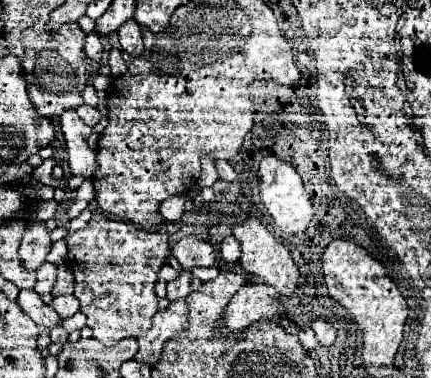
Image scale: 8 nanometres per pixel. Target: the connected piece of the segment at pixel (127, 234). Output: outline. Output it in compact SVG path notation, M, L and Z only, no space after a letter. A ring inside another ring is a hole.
M93 213L91 221L75 233L65 237L69 253L67 265L75 277L75 297L81 303L81 313L87 317L87 327L93 331L93 337L105 343L107 347L115 345L125 337L139 339L143 337L149 327L157 309L157 295L153 291L157 273L163 265L169 263L169 235L165 231L143 231L133 223L107 219L105 213Z

